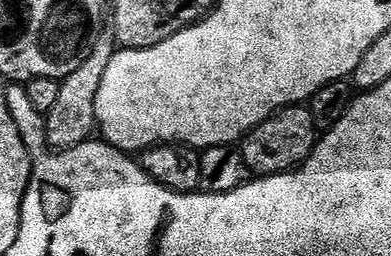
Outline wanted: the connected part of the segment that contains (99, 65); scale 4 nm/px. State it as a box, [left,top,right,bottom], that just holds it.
[44,31,118,150]

